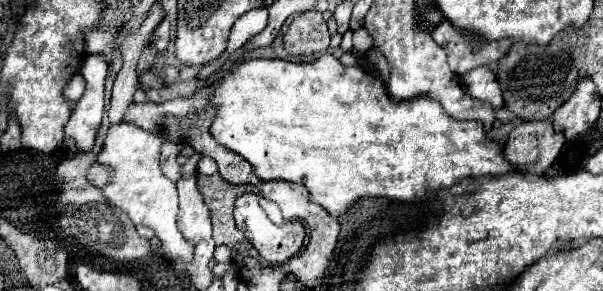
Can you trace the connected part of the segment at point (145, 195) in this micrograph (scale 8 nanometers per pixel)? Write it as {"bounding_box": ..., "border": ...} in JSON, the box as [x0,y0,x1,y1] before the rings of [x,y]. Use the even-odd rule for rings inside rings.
{"bounding_box":[96,123,194,263],"border":[[[118,123],[109,127],[103,143],[96,161],[110,171],[110,179],[102,187],[102,195],[110,203],[120,207],[126,215],[130,215],[134,225],[152,227],[156,231],[156,237],[172,253],[174,259],[180,257],[184,263],[190,263],[194,247],[188,247],[188,243],[184,243],[176,227],[178,213],[176,185],[168,177],[164,177],[160,169],[162,137],[130,123]]]}

